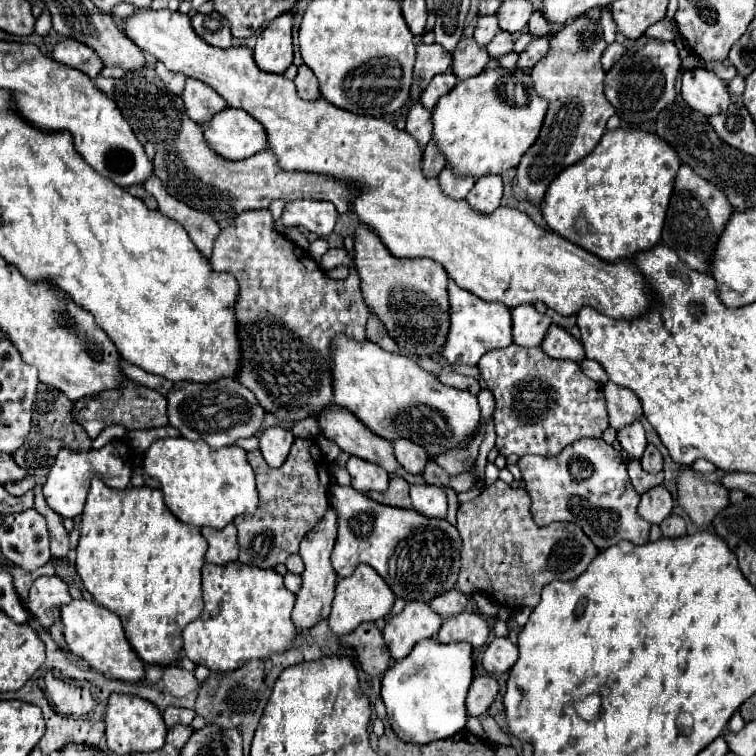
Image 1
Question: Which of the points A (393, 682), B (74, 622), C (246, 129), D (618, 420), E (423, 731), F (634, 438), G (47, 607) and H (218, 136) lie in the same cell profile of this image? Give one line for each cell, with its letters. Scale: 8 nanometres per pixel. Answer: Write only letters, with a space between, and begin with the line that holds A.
A E
B
C H
D
F
G

